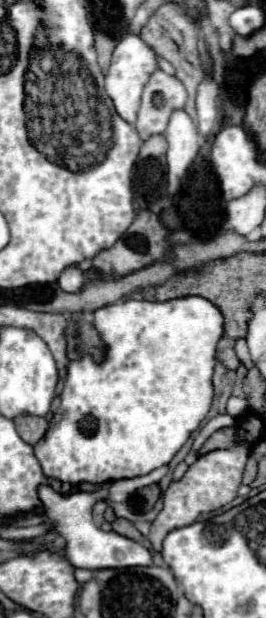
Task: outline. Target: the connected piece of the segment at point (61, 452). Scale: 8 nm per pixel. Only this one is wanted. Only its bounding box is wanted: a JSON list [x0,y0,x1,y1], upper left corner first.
[33,296,223,486]

